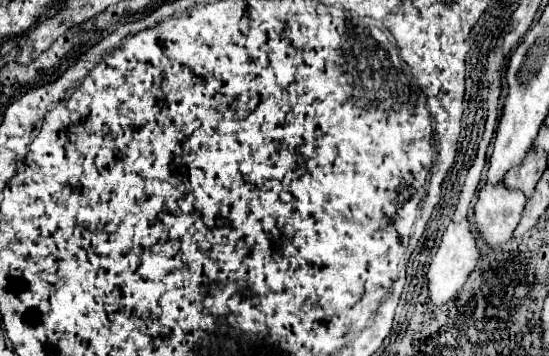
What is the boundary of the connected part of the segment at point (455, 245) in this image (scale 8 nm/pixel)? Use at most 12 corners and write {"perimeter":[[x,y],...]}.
{"perimeter":[[450,223],[428,267],[428,297],[454,299],[476,267],[468,225]]}

